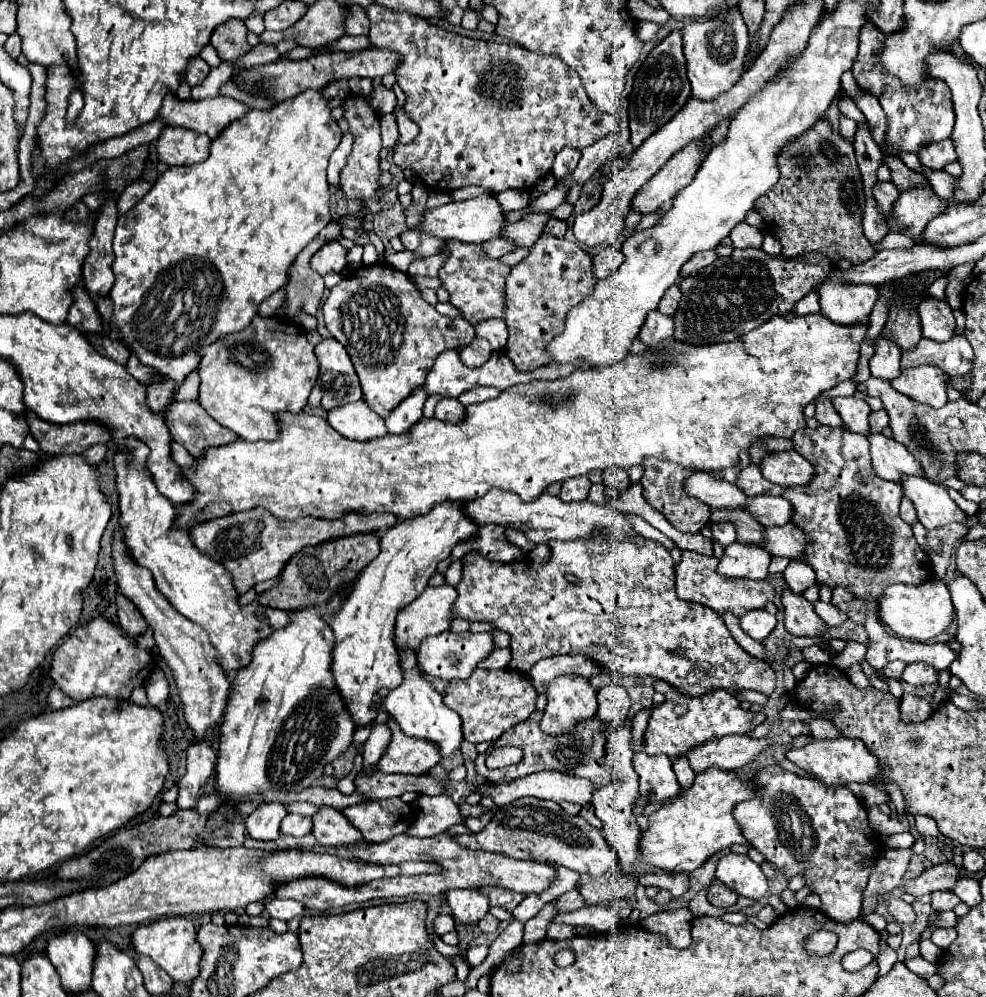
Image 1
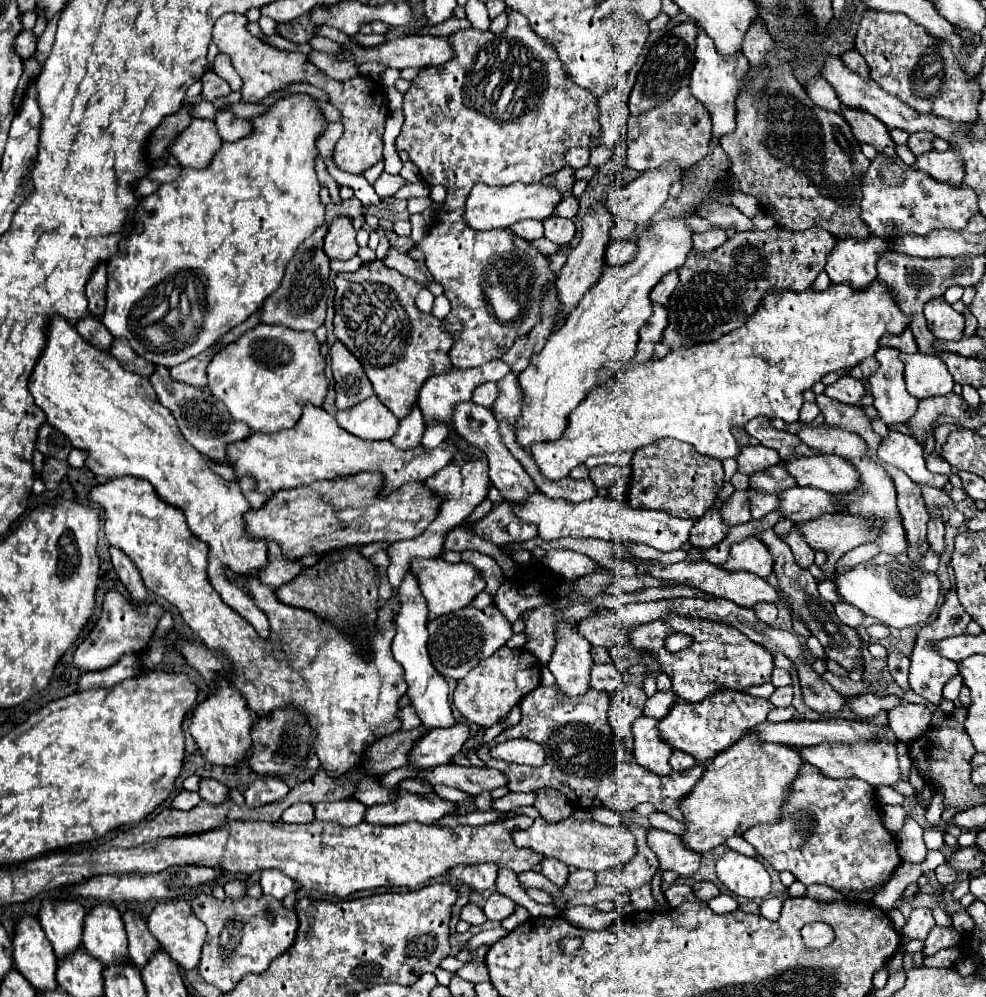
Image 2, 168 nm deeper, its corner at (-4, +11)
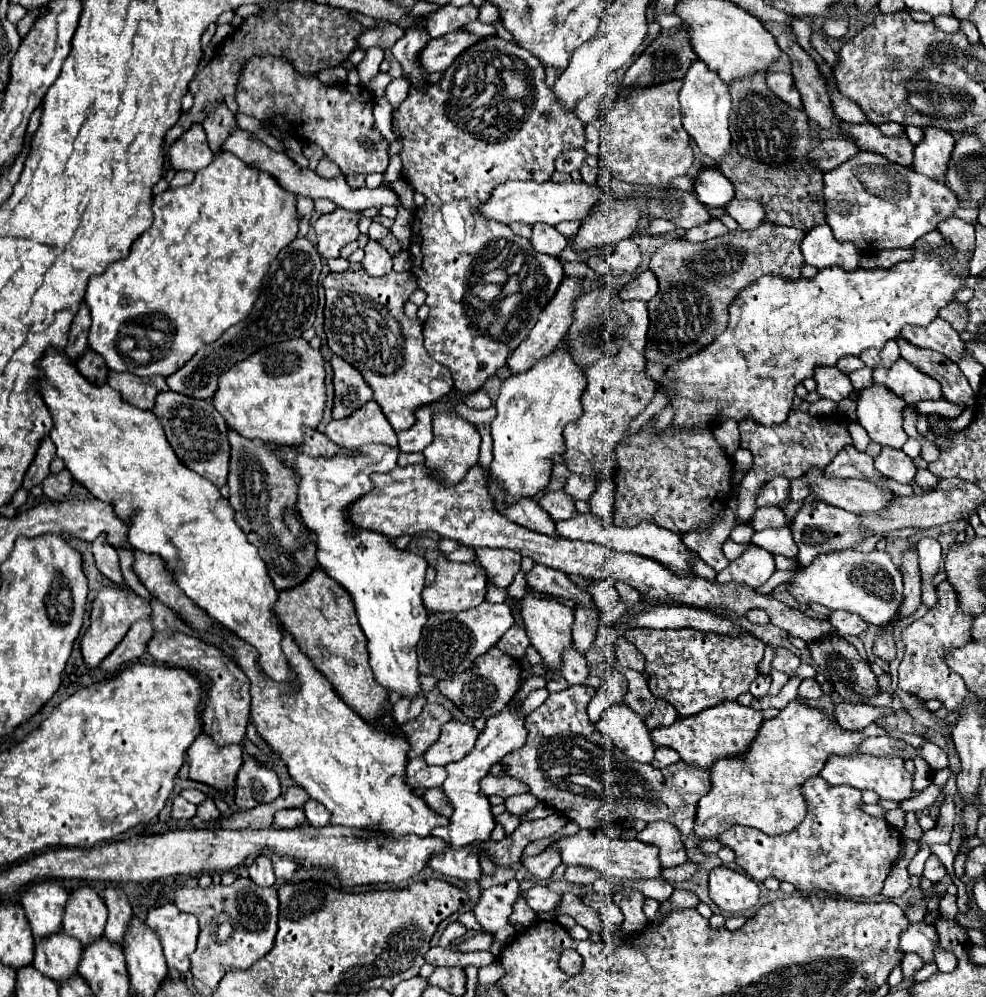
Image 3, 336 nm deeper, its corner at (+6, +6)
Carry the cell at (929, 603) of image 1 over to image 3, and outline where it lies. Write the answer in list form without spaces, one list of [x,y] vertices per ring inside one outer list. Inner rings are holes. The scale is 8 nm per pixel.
[[[840,550],[816,556],[806,568],[798,568],[798,576],[792,580],[790,594],[800,604],[818,602],[830,610],[846,610],[860,614],[860,618],[872,626],[888,626],[898,616],[902,606],[902,576],[890,556],[880,550],[868,554],[856,550]]]

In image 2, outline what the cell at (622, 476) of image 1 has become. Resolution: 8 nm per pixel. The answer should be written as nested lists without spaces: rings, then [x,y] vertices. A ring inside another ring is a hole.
[[[598,465],[590,469],[590,479],[596,485],[596,489],[602,487],[612,487],[614,481],[618,479],[618,467],[614,465]]]

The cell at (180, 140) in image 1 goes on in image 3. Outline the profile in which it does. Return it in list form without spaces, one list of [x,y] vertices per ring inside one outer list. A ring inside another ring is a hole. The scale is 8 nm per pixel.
[[[200,124],[186,130],[170,148],[170,162],[174,170],[198,172],[206,168],[214,158],[214,152],[208,146],[206,132]]]

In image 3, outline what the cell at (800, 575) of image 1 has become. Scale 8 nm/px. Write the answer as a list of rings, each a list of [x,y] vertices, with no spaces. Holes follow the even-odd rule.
[[[766,528],[760,530],[752,536],[752,544],[776,554],[782,554],[786,558],[796,558],[798,556],[798,546],[792,540],[790,528]]]

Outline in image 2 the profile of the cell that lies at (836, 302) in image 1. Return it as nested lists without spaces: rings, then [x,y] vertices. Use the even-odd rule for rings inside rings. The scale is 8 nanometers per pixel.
[[[868,237],[866,241],[836,239],[826,259],[826,273],[832,283],[850,281],[854,289],[866,289],[876,279],[876,261],[886,249],[888,245],[880,237]]]

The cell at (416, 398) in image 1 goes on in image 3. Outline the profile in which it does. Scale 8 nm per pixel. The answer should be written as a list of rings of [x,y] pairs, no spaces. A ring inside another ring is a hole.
[[[368,444],[358,450],[358,456],[342,456],[336,458],[308,458],[300,456],[296,460],[296,474],[298,474],[298,502],[296,506],[302,510],[302,518],[306,526],[316,534],[316,558],[318,564],[338,582],[342,584],[356,606],[358,622],[368,638],[368,654],[370,654],[370,668],[376,676],[376,680],[388,690],[396,692],[402,698],[418,698],[424,694],[420,686],[420,672],[418,672],[418,656],[416,656],[416,644],[422,634],[422,626],[428,618],[426,608],[422,604],[420,592],[424,588],[424,574],[428,568],[428,562],[412,552],[400,552],[394,550],[388,538],[380,538],[380,534],[364,532],[364,530],[352,530],[346,520],[348,506],[366,494],[366,490],[372,488],[370,474],[372,472],[390,472],[398,464],[398,446],[386,446],[386,444]]]

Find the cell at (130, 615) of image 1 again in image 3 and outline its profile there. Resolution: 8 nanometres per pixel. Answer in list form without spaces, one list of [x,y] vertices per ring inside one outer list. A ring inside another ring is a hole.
[[[98,538],[96,542],[92,542],[92,554],[96,558],[98,570],[106,578],[110,578],[116,584],[126,586],[124,576],[122,576],[122,570],[120,570],[120,562],[118,562],[118,552],[112,546],[108,546],[106,538]]]

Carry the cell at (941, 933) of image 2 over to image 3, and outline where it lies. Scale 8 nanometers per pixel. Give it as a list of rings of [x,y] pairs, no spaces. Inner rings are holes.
[[[912,952],[904,954],[904,958],[902,958],[902,972],[904,972],[904,978],[914,976],[914,972],[920,970],[922,966],[924,966],[924,960],[922,960],[918,954],[912,954]]]

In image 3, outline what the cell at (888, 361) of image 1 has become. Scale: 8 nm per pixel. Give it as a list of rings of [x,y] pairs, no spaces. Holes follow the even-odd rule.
[[[872,384],[870,388],[860,390],[858,400],[858,422],[866,428],[872,442],[880,446],[902,448],[908,440],[902,422],[904,422],[906,402],[896,398],[892,390]]]

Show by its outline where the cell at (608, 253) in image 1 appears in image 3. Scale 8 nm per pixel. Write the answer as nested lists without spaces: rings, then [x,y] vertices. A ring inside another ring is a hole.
[[[622,240],[618,242],[618,246],[614,248],[614,252],[608,256],[608,264],[614,276],[622,276],[622,274],[632,274],[642,262],[640,256],[640,248],[634,240]]]

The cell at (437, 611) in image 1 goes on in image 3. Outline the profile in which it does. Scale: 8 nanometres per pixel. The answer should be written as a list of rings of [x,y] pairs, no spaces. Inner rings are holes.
[[[428,550],[426,556],[428,564],[436,570],[436,580],[422,590],[422,600],[426,610],[430,612],[448,612],[448,610],[468,610],[472,606],[478,606],[484,602],[486,594],[486,572],[478,562],[450,562],[444,558],[442,552],[438,550]]]

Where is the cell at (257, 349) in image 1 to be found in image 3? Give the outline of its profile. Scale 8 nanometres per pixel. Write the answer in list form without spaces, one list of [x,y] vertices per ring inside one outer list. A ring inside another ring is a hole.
[[[292,338],[258,350],[218,378],[212,404],[226,418],[228,426],[248,440],[300,444],[302,426],[316,428],[326,406],[324,360],[320,350],[312,350],[304,338]]]

